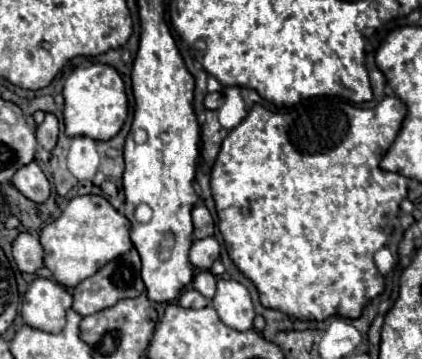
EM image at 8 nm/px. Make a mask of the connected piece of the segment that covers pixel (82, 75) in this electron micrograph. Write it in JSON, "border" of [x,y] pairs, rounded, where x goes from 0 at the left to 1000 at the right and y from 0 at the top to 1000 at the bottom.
{"border":[[[225,175],[216,187],[182,187],[154,226],[149,270],[154,270],[154,304],[149,304],[154,370],[164,382],[201,376],[230,393],[258,393],[282,370],[306,320],[306,287],[291,220],[263,181]]]}

